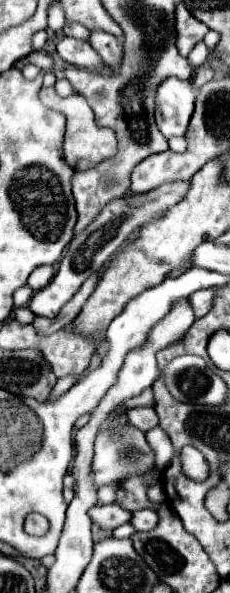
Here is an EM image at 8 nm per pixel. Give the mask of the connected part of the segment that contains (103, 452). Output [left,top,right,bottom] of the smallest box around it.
[92,423,156,487]

